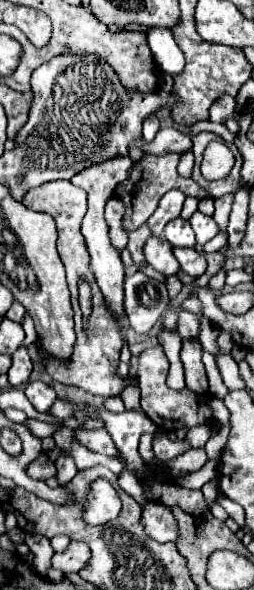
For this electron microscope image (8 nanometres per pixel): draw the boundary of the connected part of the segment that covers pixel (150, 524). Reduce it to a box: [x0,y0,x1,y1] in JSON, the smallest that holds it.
[143,502,177,543]

